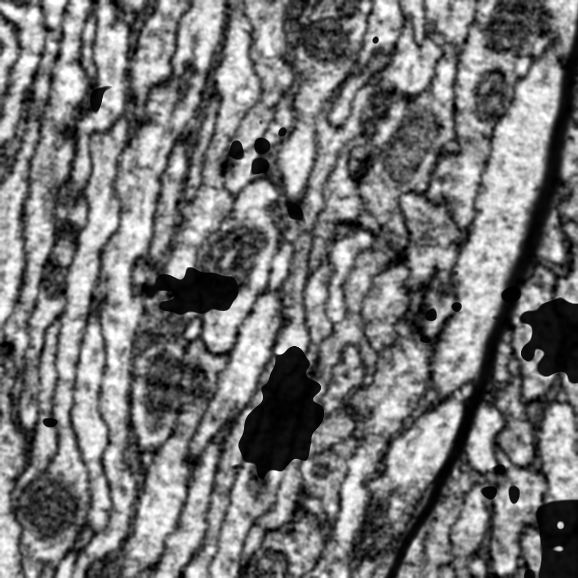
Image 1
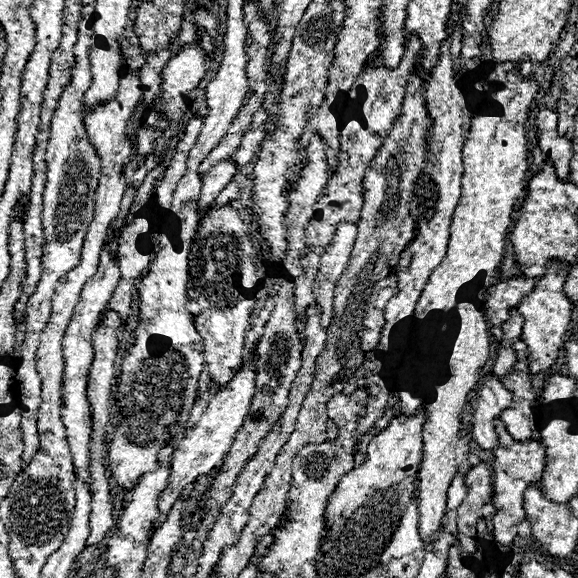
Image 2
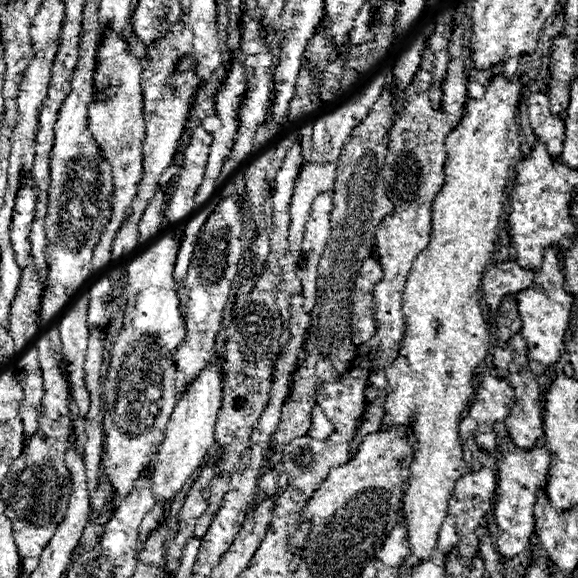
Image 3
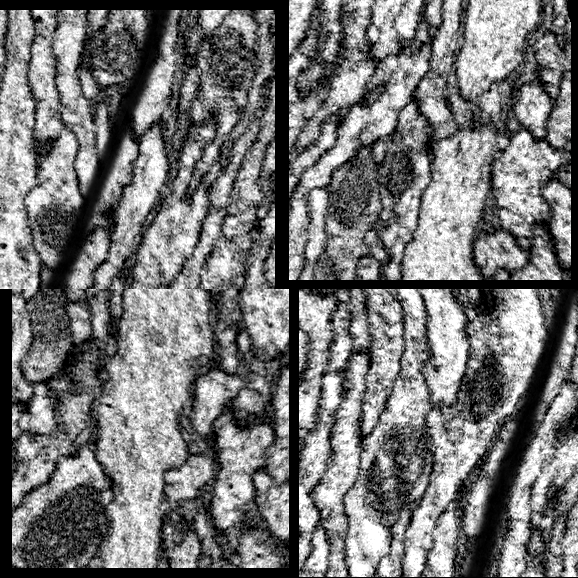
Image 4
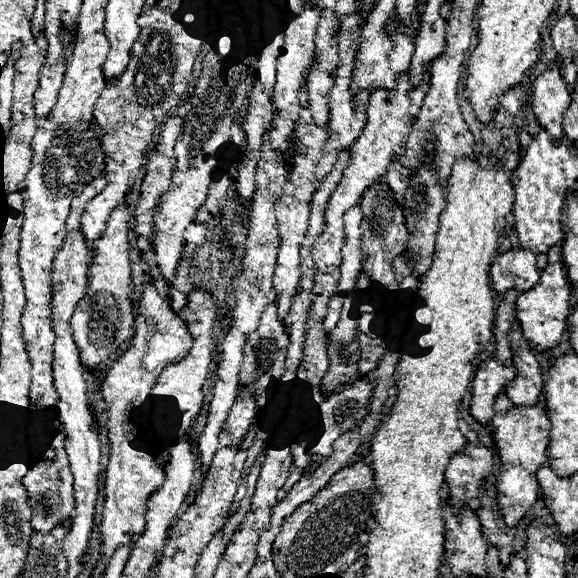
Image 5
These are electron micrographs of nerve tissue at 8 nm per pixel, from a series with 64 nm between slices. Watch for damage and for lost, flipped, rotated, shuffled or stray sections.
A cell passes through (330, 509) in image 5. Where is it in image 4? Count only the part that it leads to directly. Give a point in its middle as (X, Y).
(57, 531)

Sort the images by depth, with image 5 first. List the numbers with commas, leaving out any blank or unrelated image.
5, 4, 3, 2, 1

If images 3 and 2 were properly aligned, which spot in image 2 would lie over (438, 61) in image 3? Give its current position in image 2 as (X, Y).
(451, 71)

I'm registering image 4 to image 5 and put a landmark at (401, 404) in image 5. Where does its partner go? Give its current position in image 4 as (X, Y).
(118, 394)

